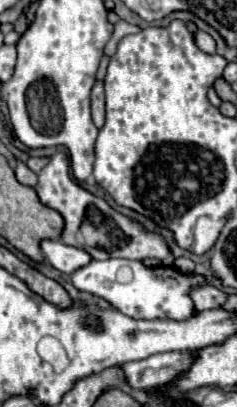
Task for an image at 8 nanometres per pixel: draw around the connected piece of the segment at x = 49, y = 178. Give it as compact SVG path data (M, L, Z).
M57 152L49 158L49 164L39 172L39 182L35 186L39 200L57 210L63 220L65 228L61 240L69 246L81 248L89 252L95 260L109 260L109 258L127 258L127 260L145 260L157 258L161 264L171 266L175 256L167 246L167 240L161 234L149 232L141 222L131 220L117 210L113 210L103 198L91 194L83 186L79 186L73 178L69 178L69 158L65 152Z

